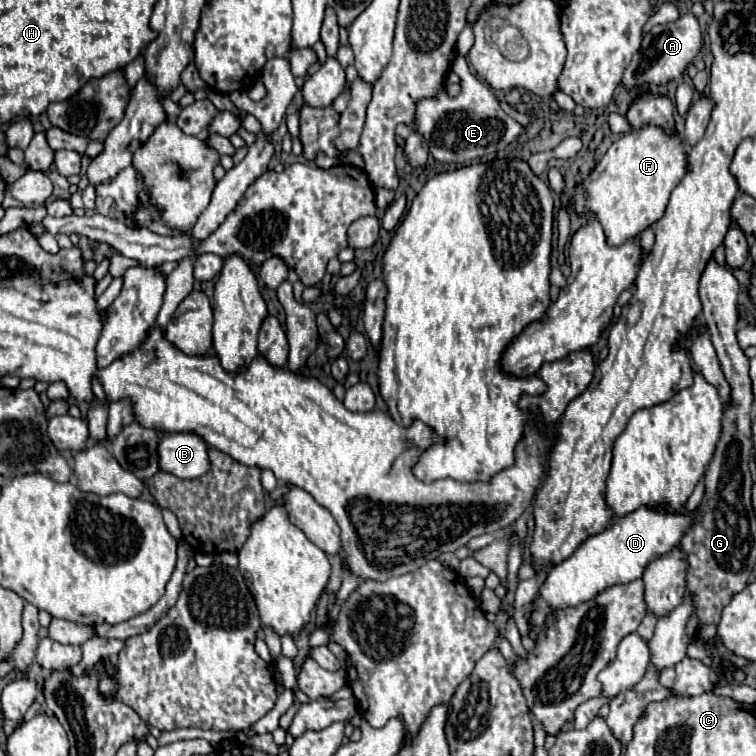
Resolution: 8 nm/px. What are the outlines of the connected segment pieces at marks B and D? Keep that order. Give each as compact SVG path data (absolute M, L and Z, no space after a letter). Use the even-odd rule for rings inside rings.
M165 434L157 446L159 468L179 478L199 478L209 470L207 446L197 434Z
M639 508L623 518L617 518L613 526L607 528L605 532L585 540L573 556L569 556L567 560L563 560L551 570L551 574L539 588L539 598L535 600L537 610L533 612L533 618L531 618L535 626L529 632L529 636L535 638L535 634L541 630L551 610L565 608L565 606L577 606L585 600L591 600L595 594L599 594L601 590L613 584L627 584L627 582L641 578L643 570L655 556L665 554L679 544L685 528L691 522L693 522L691 514L687 516L685 514L665 514L661 510Z

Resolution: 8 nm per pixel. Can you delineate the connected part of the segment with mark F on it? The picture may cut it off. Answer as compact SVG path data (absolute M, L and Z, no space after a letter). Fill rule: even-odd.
M643 126L617 138L601 162L593 168L589 180L575 192L575 210L593 212L605 228L607 244L621 246L655 224L667 206L671 190L687 174L689 160L681 132L667 134L661 126Z

